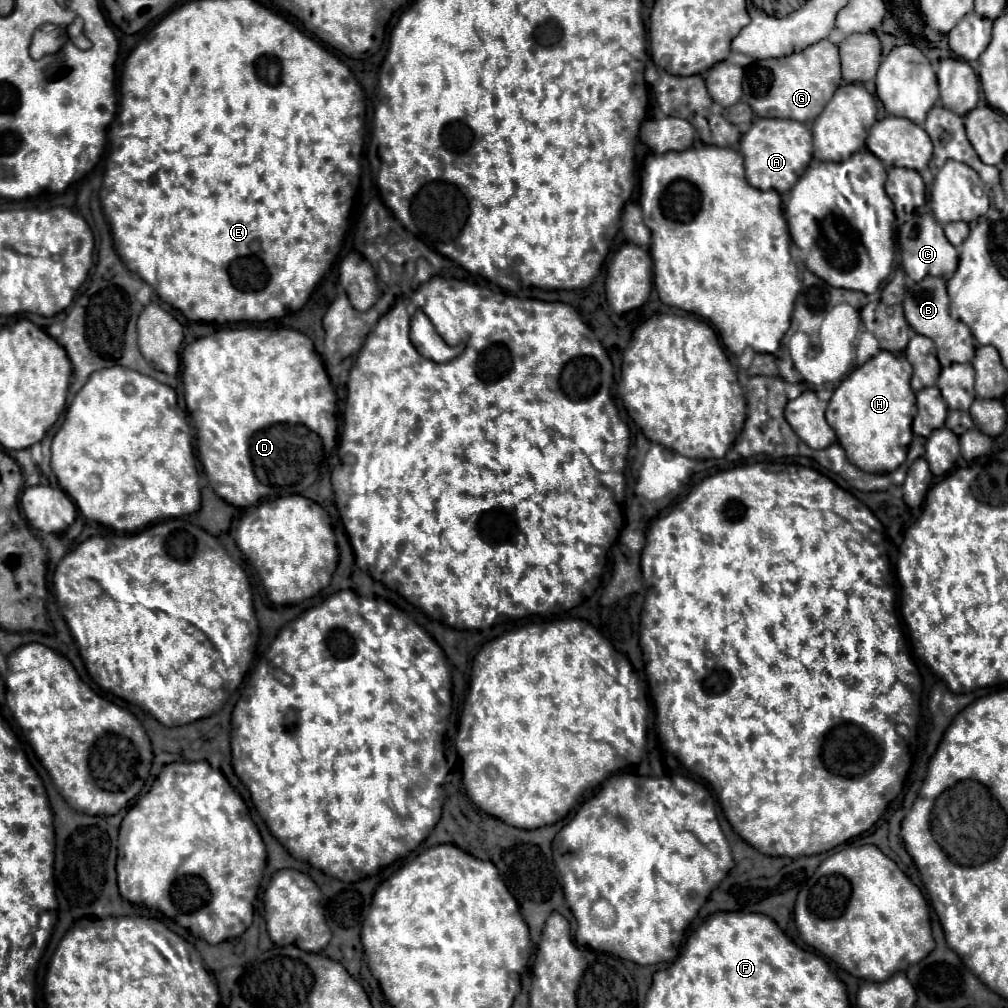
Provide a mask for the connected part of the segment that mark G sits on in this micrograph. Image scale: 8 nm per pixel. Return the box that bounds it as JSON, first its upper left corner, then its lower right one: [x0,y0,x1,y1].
[743,39,841,123]

